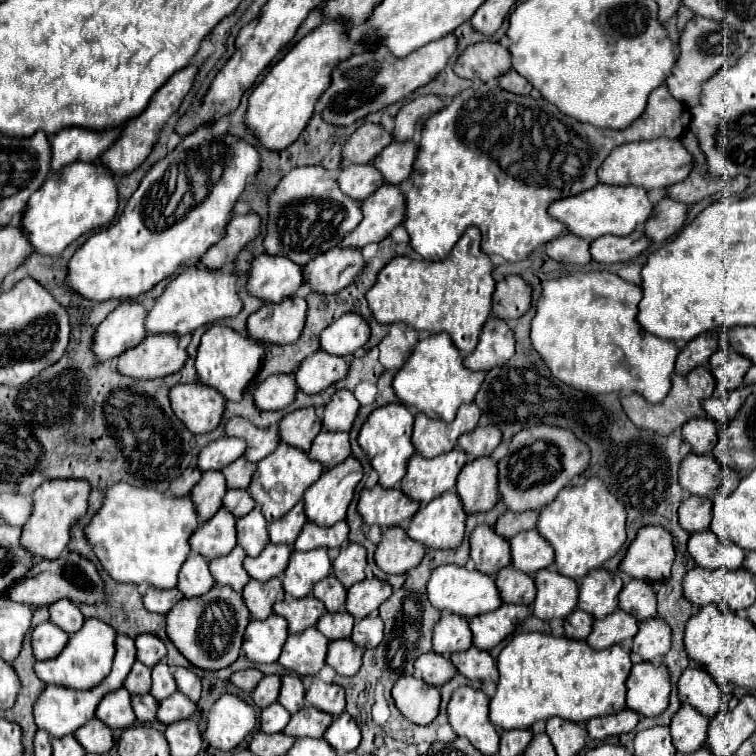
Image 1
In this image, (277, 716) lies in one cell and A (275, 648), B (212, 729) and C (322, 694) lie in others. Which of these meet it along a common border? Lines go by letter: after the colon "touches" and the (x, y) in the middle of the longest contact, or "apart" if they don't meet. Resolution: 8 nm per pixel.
A: apart
B: touches (258, 720)
C: apart

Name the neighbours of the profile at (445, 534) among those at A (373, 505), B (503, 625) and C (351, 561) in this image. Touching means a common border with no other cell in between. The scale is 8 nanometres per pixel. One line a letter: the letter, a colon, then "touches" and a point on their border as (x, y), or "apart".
A: touches (413, 515)
B: apart
C: apart

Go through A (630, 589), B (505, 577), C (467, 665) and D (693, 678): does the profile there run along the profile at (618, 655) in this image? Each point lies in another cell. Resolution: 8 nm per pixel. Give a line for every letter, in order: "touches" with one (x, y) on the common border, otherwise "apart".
A: apart
B: apart
C: touches (496, 670)
D: apart

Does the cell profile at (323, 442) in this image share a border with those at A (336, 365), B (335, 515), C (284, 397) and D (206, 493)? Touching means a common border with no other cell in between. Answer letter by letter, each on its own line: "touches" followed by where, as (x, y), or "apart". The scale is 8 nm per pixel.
A: apart
B: touches (337, 464)
C: apart
D: apart

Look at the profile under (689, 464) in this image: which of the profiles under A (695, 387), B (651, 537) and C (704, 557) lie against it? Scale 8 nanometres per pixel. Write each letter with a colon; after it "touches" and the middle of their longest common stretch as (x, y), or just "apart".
A: apart
B: apart
C: apart

